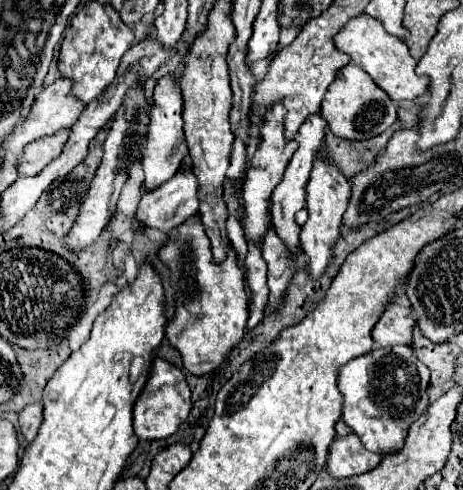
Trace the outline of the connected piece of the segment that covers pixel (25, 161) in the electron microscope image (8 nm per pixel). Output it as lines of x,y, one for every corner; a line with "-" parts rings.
62,129
56,135
40,137
40,139
28,143
20,157
20,163
16,167
18,173
26,175
26,177
40,173
50,161
54,161
62,153
66,139
68,139
68,129

